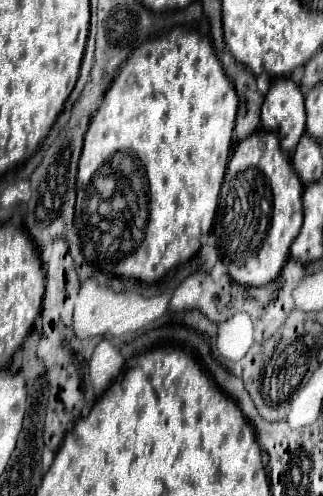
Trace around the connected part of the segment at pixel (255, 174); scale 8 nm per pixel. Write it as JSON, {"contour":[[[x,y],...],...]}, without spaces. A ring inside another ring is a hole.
{"contour":[[[258,130],[254,132],[254,136],[248,136],[246,140],[242,140],[242,144],[236,146],[220,190],[220,202],[212,232],[218,236],[220,260],[226,264],[230,276],[238,284],[266,286],[278,278],[284,262],[290,256],[290,244],[302,228],[302,192],[304,186],[298,180],[294,168],[290,168],[284,152],[280,150],[280,140],[276,132]]]}

